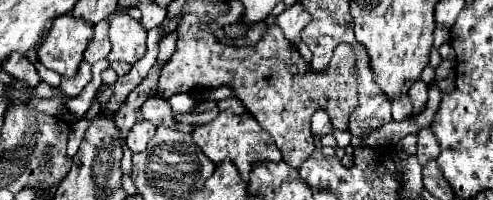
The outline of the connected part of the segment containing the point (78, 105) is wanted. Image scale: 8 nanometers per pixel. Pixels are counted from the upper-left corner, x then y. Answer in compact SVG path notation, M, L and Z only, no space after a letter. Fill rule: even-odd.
M100 60L100 62L92 64L92 82L82 90L80 96L66 100L66 106L68 106L68 110L70 110L74 116L80 118L80 116L84 116L84 114L90 110L90 104L92 104L92 100L94 100L96 88L102 84L100 72L102 72L104 68L108 68L108 66L110 66L108 60Z

